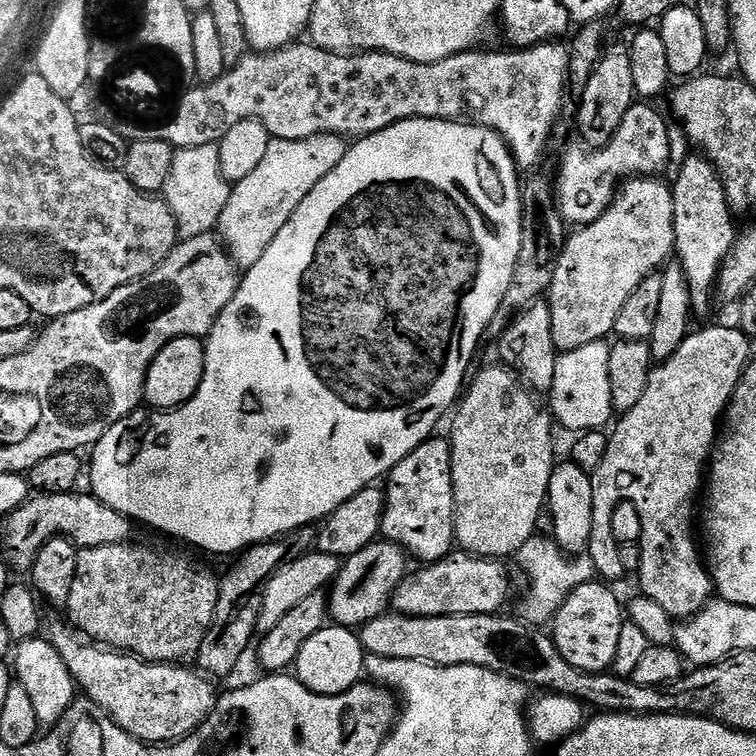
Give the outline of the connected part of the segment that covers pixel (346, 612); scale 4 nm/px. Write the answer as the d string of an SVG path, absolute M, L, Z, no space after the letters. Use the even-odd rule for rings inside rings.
M377 538L370 546L358 550L358 554L347 557L330 585L328 608L331 619L339 627L359 630L374 618L385 615L394 598L394 590L398 590L410 571L408 563L408 553L383 538Z

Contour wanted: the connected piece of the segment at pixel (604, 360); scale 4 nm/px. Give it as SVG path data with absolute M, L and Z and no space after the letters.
M607 341L587 343L578 350L561 353L556 360L552 390L548 394L553 417L573 434L603 429L615 415L613 400L610 398L610 354Z

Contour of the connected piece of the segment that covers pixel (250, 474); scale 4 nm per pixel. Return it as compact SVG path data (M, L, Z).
M415 116L413 120L403 120L394 126L386 126L386 130L378 130L374 134L357 139L349 147L342 162L338 162L338 166L334 170L330 170L330 174L326 174L326 178L322 178L322 182L318 182L318 186L314 186L314 190L310 190L310 194L306 194L306 198L302 198L302 206L298 206L298 210L294 210L294 214L290 214L290 222L286 222L286 226L282 226L282 230L278 230L274 242L270 242L270 246L266 246L266 254L262 254L262 258L258 258L258 262L254 262L254 266L243 273L240 289L234 294L230 306L226 306L226 310L222 310L218 322L206 337L204 381L194 394L194 398L190 398L190 402L186 402L180 408L132 412L114 426L110 426L110 430L106 430L106 434L91 449L91 491L103 504L108 504L114 510L118 510L137 525L149 524L150 527L157 528L158 531L165 532L168 536L177 536L178 539L185 540L186 543L193 544L194 547L201 548L204 552L213 552L216 556L228 556L231 552L240 554L255 545L266 544L277 538L299 533L312 526L312 523L315 525L317 522L327 520L331 512L338 510L338 506L342 506L342 502L354 498L354 494L358 494L358 490L383 481L392 468L398 466L398 462L402 462L402 458L406 458L406 454L413 452L419 444L423 444L435 433L432 431L439 426L440 419L448 411L449 415L453 411L454 405L461 399L462 389L469 379L468 367L471 366L472 359L476 356L476 347L479 346L480 339L485 339L494 314L498 314L498 306L502 306L502 298L506 298L506 290L510 290L510 282L514 278L514 266L518 262L518 250L522 250L522 230L524 229L522 177L519 176L521 173L518 171L517 162L512 156L512 150L508 147L507 140L499 136L494 129L485 128L482 124L460 123L459 119L431 120Z

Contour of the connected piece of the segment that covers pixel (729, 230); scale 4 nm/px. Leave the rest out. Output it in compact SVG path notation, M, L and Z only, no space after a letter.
M695 155L685 158L676 181L671 181L670 187L674 198L674 252L683 266L686 282L690 282L693 313L700 317L712 308L712 296L714 300L720 268L732 253L732 247L736 245L738 227L732 221L734 213L728 204L718 170L709 162L707 156Z

